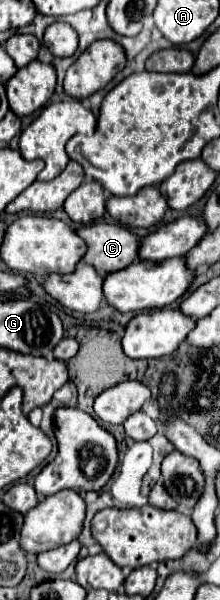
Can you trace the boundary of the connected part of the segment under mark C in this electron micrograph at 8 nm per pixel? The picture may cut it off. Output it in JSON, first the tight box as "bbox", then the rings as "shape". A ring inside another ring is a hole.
{"bbox":[77,223,137,273],"shape":[[[91,223],[77,229],[77,235],[87,243],[83,261],[93,265],[97,273],[113,273],[125,269],[137,259],[137,237],[123,225]]]}

